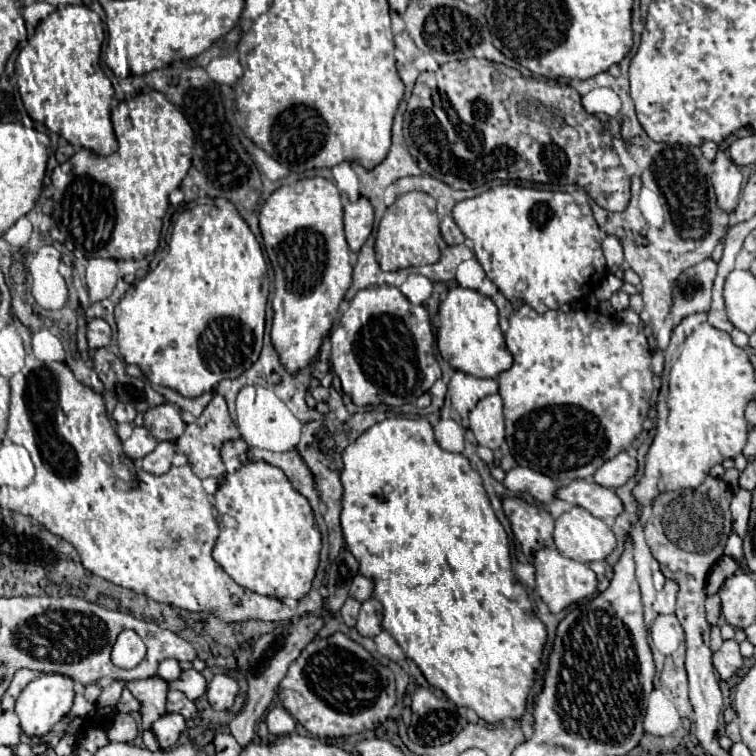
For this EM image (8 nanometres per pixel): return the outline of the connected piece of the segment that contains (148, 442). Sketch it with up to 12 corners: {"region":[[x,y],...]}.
{"region":[[134,426],[124,442],[128,458],[144,458],[156,448],[156,438]]}

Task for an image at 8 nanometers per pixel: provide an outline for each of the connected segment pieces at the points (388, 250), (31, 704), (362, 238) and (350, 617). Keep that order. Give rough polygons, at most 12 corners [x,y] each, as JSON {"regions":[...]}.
{"regions":[[[408,192],[376,234],[384,272],[440,258],[436,202]],[[42,674],[16,700],[26,736],[42,738],[72,708],[72,680]],[[366,198],[344,206],[344,236],[350,252],[368,240],[374,210]],[[348,598],[342,606],[346,626],[354,628],[360,604]]]}

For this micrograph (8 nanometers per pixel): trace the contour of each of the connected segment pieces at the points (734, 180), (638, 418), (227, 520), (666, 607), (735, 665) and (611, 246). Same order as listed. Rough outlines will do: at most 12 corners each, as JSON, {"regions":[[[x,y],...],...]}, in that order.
{"regions":[[[724,150],[714,160],[712,186],[724,214],[738,206],[740,168]],[[522,304],[498,376],[520,466],[564,484],[642,432],[652,352]],[[266,462],[214,494],[212,556],[256,594],[302,600],[322,542]],[[666,580],[654,600],[654,612],[672,614],[678,584]],[[726,640],[714,652],[718,676],[728,680],[742,668],[736,640]],[[616,236],[602,242],[606,266],[616,272],[624,266],[622,244]]]}

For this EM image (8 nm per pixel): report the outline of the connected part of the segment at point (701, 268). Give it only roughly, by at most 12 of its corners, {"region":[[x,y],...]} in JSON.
{"region":[[716,264],[684,270],[672,290],[672,322],[710,310]]}

